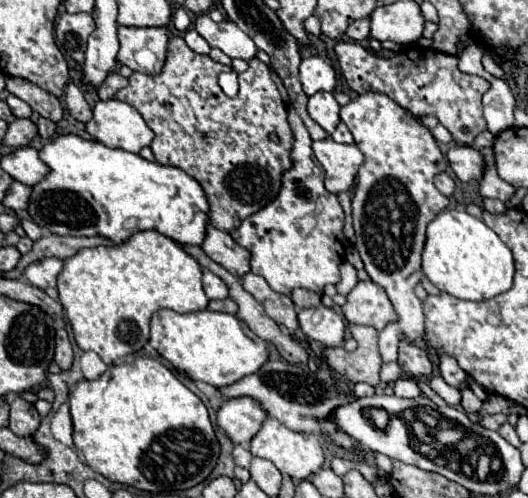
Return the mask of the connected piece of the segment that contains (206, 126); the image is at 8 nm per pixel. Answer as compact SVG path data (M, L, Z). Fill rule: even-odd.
M172 36L168 42L166 64L160 74L142 74L134 72L128 78L128 86L116 92L116 98L134 106L150 130L156 134L150 148L154 158L162 166L176 166L190 174L204 190L208 200L208 220L214 228L232 232L242 224L244 218L264 208L272 202L280 190L282 172L292 168L290 162L290 146L292 146L292 130L286 120L286 108L278 94L278 88L270 76L270 70L264 62L254 58L250 68L238 74L240 92L234 98L228 98L218 86L218 74L230 72L230 66L214 62L206 54L192 52L182 36ZM276 132L278 142L272 142L268 134Z

